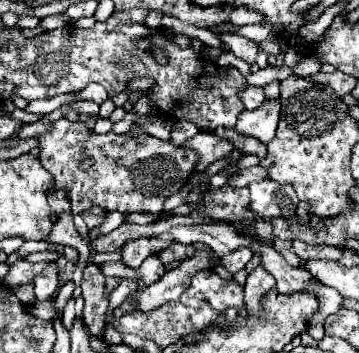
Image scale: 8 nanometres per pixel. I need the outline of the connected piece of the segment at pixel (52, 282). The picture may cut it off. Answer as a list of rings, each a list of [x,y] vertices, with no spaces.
[[[55,265],[45,267],[39,275],[33,277],[33,283],[35,283],[35,297],[37,297],[37,301],[49,301],[55,295],[57,287],[59,287],[57,267]]]

